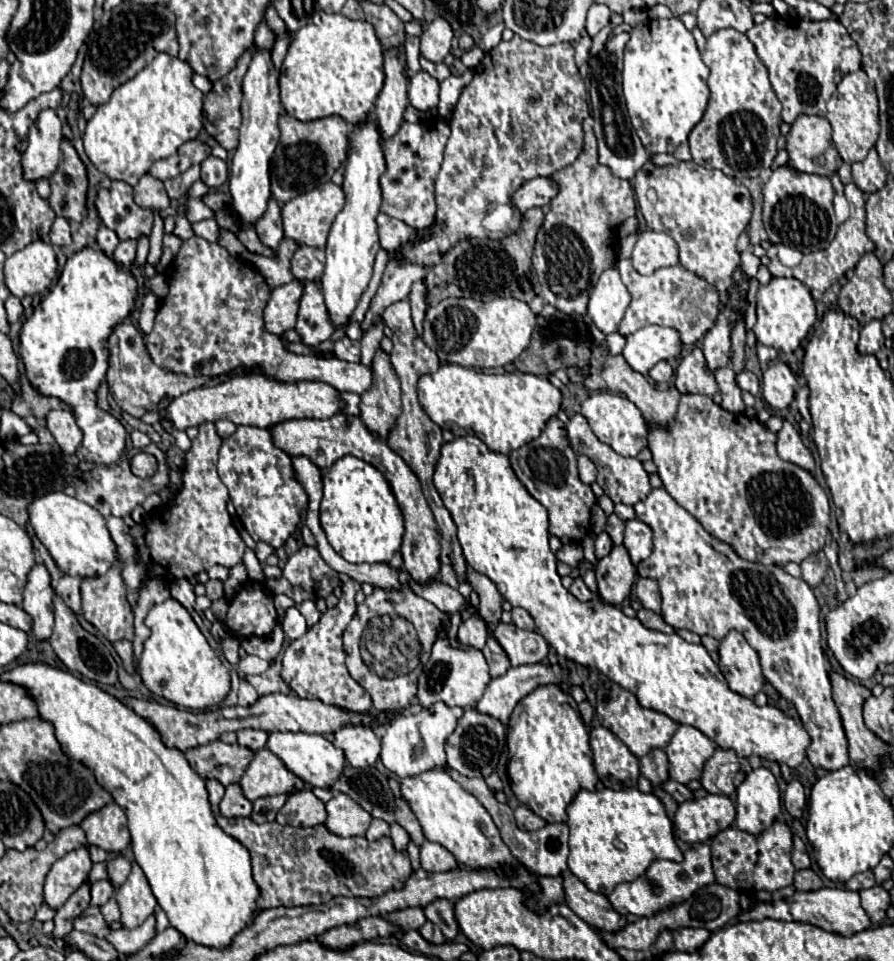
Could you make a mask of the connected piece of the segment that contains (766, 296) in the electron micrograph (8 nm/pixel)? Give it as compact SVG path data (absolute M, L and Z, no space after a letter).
M771 278L771 282L761 286L757 292L757 324L753 332L759 344L791 354L801 346L803 338L815 324L815 318L817 314L811 292L797 278Z

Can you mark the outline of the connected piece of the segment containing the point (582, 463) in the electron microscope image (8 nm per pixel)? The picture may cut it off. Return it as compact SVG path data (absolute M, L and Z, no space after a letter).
M579 456L579 476L587 484L593 484L595 482L597 468L595 468L595 464L587 456Z

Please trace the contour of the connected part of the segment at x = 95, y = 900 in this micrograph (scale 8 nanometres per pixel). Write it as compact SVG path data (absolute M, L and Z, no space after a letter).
M109 878L105 880L97 880L93 886L91 886L91 904L93 906L103 906L111 896L113 896L115 888L111 884Z

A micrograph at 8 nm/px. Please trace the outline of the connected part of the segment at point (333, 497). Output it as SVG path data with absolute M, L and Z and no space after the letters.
M343 456L323 472L321 528L333 550L353 564L389 562L403 540L403 516L383 474L371 464Z

